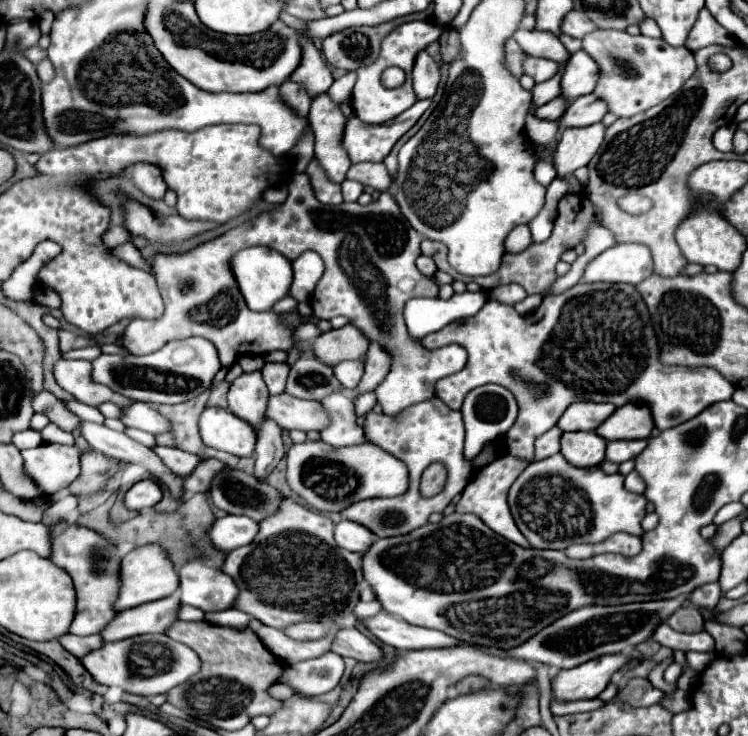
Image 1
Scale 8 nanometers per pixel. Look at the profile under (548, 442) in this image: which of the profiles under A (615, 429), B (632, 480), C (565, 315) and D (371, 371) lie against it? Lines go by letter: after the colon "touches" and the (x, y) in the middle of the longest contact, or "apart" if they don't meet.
A: apart
B: apart
C: touches (540, 436)
D: apart

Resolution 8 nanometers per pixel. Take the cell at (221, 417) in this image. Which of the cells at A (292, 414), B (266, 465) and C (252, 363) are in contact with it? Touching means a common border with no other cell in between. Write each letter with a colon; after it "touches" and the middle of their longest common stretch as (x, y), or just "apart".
A: apart
B: touches (255, 443)
C: apart

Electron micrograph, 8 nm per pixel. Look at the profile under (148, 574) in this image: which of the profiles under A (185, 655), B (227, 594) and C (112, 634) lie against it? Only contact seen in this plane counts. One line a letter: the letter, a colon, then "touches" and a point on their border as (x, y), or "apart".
A: apart
B: touches (178, 582)
C: touches (148, 602)

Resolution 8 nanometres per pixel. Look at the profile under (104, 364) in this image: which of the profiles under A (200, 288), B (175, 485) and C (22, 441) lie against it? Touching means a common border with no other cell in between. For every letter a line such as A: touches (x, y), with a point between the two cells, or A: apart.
A: touches (184, 338)
B: apart
C: apart

